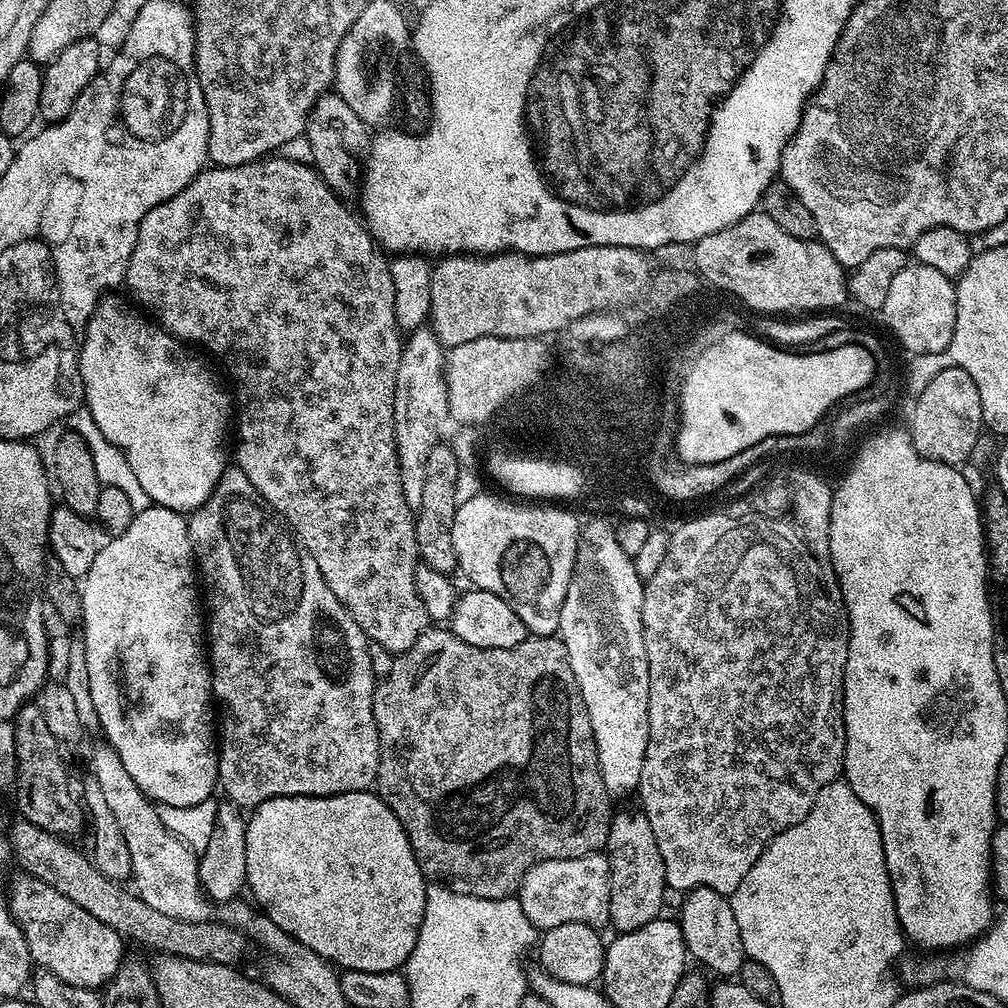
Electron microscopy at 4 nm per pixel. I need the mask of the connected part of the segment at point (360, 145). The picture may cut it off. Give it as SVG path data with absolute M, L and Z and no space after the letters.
M332 90L317 98L308 115L304 135L310 142L311 167L319 172L329 190L341 198L348 198L351 192L353 195L357 191L362 175L362 157L370 144L370 136L364 132L367 132L366 125Z

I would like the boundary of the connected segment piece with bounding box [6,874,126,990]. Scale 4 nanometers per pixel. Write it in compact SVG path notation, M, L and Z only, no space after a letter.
M20 874L20 877L9 888L6 888L6 895L8 910L26 938L26 946L32 955L32 963L37 969L54 974L63 984L93 990L103 989L104 985L114 978L114 974L120 969L125 959L126 940L113 928L106 926L106 922L98 922L94 914L89 914L87 910L82 910L82 906L70 902L66 894L58 894L54 886L27 874Z

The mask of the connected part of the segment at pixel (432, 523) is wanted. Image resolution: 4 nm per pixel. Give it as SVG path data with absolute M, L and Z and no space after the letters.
M438 442L434 450L430 450L430 458L426 462L426 482L422 482L422 502L415 509L414 519L416 521L416 541L420 551L420 560L426 567L433 568L439 572L449 574L457 571L456 555L454 554L454 514L456 513L456 485L461 483L462 473L458 467L456 451L447 443Z

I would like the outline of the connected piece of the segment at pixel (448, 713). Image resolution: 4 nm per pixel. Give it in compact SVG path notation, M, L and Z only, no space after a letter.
M430 626L420 635L418 642L410 646L410 650L395 657L393 669L377 683L372 709L380 739L374 788L384 805L396 815L402 830L406 830L414 858L429 881L442 884L458 894L497 900L513 895L525 874L538 862L578 858L605 847L614 813L613 801L602 782L590 714L586 710L586 702L582 702L574 670L570 670L566 646L560 641L559 635L529 635L528 639L518 642L518 646L494 650L470 646L470 642L462 642L462 638L455 636L447 627Z

